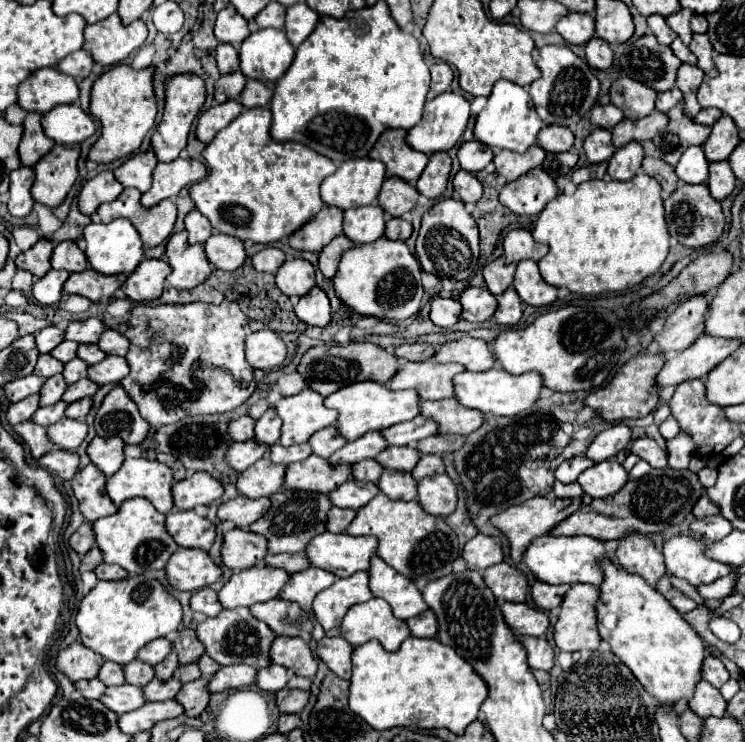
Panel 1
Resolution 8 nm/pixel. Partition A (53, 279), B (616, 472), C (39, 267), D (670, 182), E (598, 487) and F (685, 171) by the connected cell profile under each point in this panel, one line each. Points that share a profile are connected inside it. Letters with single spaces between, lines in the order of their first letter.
A
B E
C
D
F

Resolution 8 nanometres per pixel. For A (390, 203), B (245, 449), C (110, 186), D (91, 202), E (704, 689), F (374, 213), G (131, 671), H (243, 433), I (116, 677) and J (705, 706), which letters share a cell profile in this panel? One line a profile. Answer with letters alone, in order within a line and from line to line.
A
B
C D
E J
F
G
H
I

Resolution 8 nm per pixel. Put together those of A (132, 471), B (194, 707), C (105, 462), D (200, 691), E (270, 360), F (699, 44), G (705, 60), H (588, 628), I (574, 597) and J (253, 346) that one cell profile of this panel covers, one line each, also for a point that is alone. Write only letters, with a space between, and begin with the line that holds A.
A
B D
C
E J
F G
H I

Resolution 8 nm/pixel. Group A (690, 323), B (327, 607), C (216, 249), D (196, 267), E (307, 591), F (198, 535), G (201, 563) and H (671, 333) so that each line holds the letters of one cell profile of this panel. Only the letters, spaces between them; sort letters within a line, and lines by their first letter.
A H
B
C
D
E
F
G

